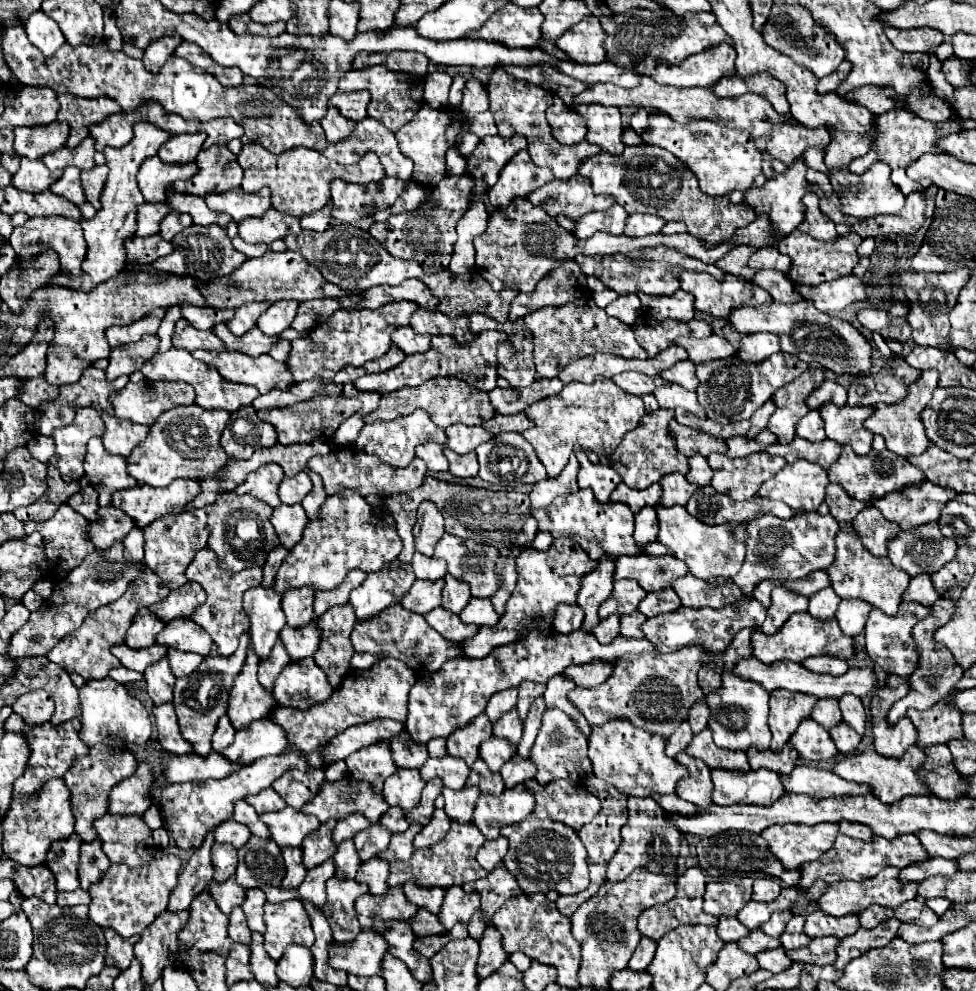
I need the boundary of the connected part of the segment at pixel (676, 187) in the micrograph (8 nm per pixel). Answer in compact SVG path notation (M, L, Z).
M627 146L619 156L603 152L585 160L579 166L579 174L591 180L595 194L609 194L617 198L627 214L643 212L661 216L663 220L685 222L689 234L705 242L709 248L729 242L737 228L743 228L757 218L755 210L747 204L733 204L727 196L705 196L699 190L693 172L689 172L689 168L685 168L685 164L681 164L681 160L677 160L671 152L659 146Z

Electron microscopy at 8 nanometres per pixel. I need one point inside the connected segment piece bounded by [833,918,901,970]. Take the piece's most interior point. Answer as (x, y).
(862, 941)

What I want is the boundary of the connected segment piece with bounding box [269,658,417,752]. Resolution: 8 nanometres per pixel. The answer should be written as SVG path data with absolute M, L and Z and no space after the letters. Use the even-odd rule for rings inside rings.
M383 658L379 664L375 664L369 670L361 670L361 672L353 670L353 674L341 682L341 686L333 692L333 696L325 700L325 704L315 704L313 708L307 710L275 706L269 718L281 728L285 728L289 744L297 746L303 752L311 752L313 748L327 744L331 738L335 738L345 728L355 724L367 724L377 718L391 718L405 723L409 688L413 688L415 682L417 682L417 674L407 664L401 664L401 660Z

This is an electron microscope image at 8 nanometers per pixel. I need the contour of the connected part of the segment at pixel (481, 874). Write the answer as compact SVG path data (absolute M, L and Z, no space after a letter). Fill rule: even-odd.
M451 820L451 828L445 834L443 840L439 840L433 848L415 848L413 856L401 864L399 860L389 862L389 888L395 888L399 884L405 884L407 880L417 880L425 888L449 888L449 886L463 886L465 882L485 878L487 872L477 864L475 854L483 846L485 836L479 832L479 828L469 822L469 824L457 824Z

